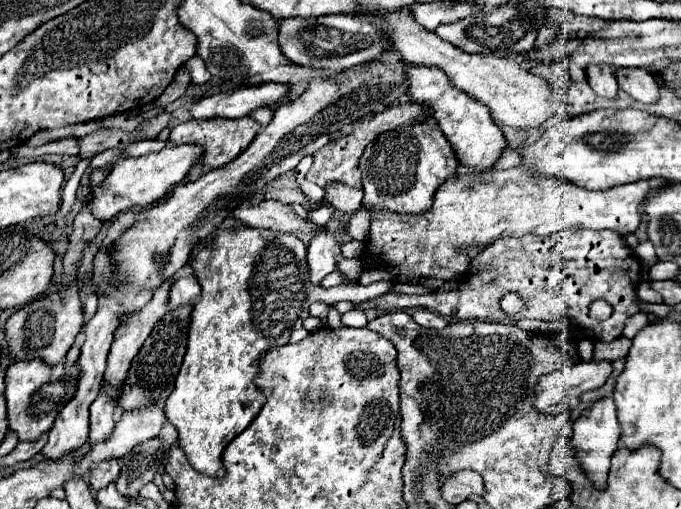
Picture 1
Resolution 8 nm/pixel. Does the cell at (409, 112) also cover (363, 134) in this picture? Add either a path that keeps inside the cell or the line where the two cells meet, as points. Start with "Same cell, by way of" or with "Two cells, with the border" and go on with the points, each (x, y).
Same cell, by way of (398, 119)

